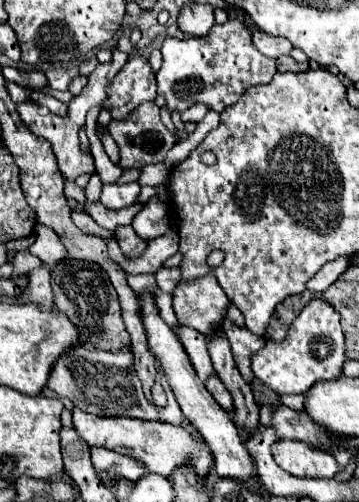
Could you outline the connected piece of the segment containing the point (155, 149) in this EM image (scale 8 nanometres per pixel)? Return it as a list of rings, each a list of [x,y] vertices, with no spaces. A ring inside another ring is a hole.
[[[142,103],[128,115],[128,119],[112,119],[108,129],[110,135],[114,137],[116,145],[120,147],[120,161],[116,163],[120,169],[130,169],[130,167],[144,167],[150,163],[160,163],[164,161],[166,153],[174,147],[174,135],[162,125],[160,121],[160,107],[156,103]]]

